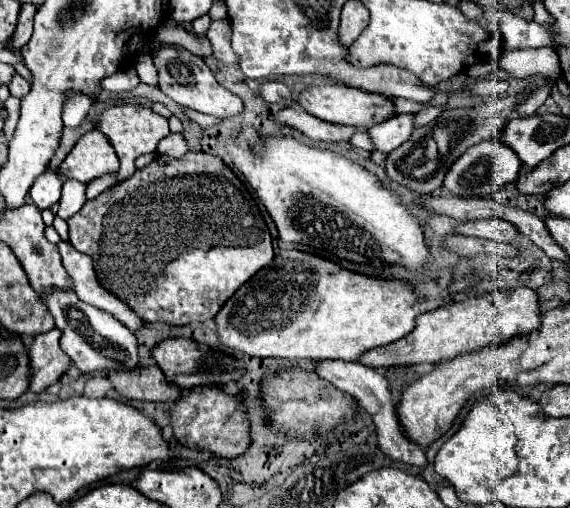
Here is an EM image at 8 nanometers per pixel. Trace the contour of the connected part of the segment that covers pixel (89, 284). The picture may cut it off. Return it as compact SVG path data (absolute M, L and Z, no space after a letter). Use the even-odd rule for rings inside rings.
M59 242L57 250L61 254L63 268L67 270L67 274L73 280L73 290L83 302L93 304L93 306L113 314L129 330L137 330L145 324L129 306L125 306L125 302L121 302L119 298L115 298L113 294L109 294L107 290L103 290L99 286L95 270L93 270L93 262L89 256L75 250L69 242Z

